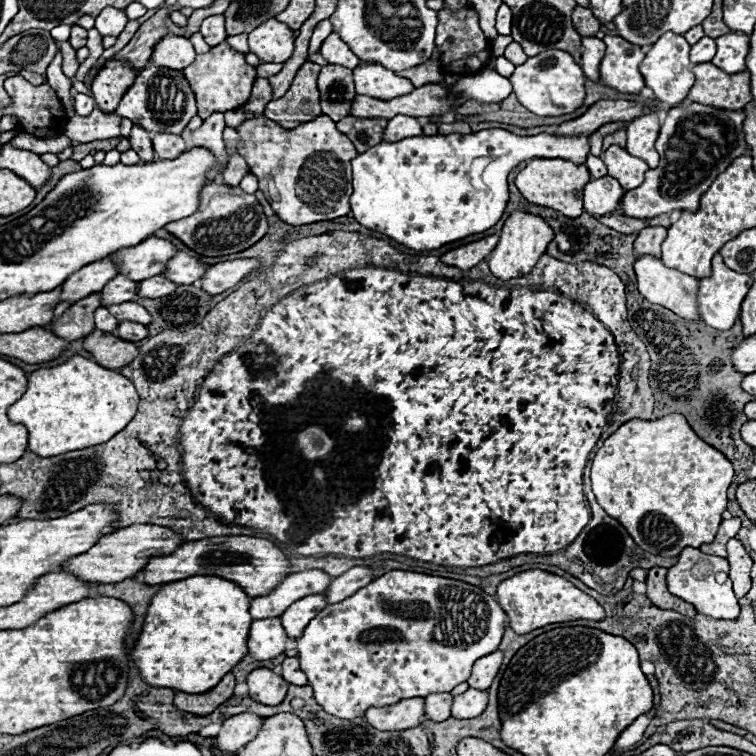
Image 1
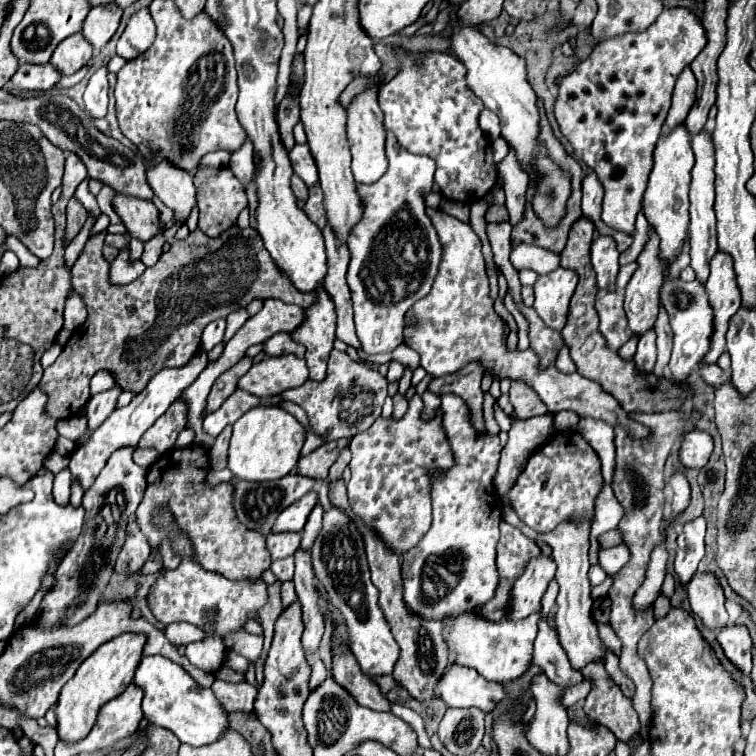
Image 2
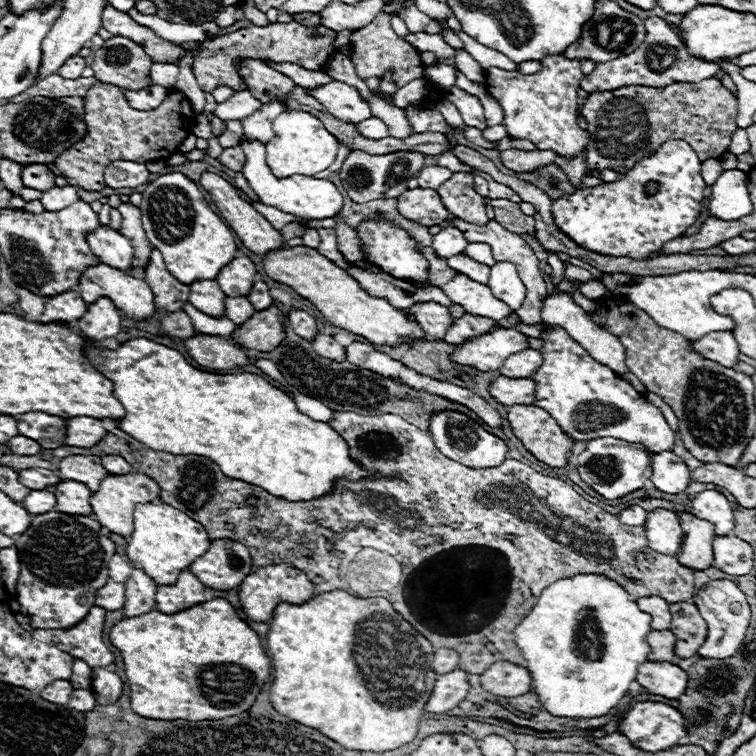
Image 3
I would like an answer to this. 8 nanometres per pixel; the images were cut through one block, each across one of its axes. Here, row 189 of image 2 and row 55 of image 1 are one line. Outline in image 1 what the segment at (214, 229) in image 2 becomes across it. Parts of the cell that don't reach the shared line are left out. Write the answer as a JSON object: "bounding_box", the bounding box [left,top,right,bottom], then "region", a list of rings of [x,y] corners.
{"bounding_box":[184,42,256,118],"region":[[[226,42],[214,46],[206,54],[196,54],[194,62],[184,70],[184,74],[194,88],[200,118],[208,118],[214,112],[228,112],[240,108],[250,98],[250,90],[256,80],[256,68],[246,64],[244,54],[232,50]]]}

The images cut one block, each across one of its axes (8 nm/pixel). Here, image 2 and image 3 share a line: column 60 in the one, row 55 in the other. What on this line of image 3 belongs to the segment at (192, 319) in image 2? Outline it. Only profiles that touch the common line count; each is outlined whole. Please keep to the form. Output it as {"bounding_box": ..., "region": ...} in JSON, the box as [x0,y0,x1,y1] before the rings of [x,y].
{"bounding_box":[350,12,424,88],"region":[[[380,12],[368,26],[364,28],[358,28],[352,32],[350,36],[350,46],[354,50],[352,54],[352,64],[354,64],[354,70],[358,74],[358,78],[366,80],[366,78],[384,78],[388,74],[388,70],[392,70],[392,80],[398,88],[406,86],[408,82],[416,80],[416,78],[422,78],[424,76],[424,68],[422,68],[422,62],[420,62],[420,54],[414,46],[410,46],[404,38],[400,38],[394,30],[392,30],[392,20],[394,14],[386,14],[386,12]]]}

